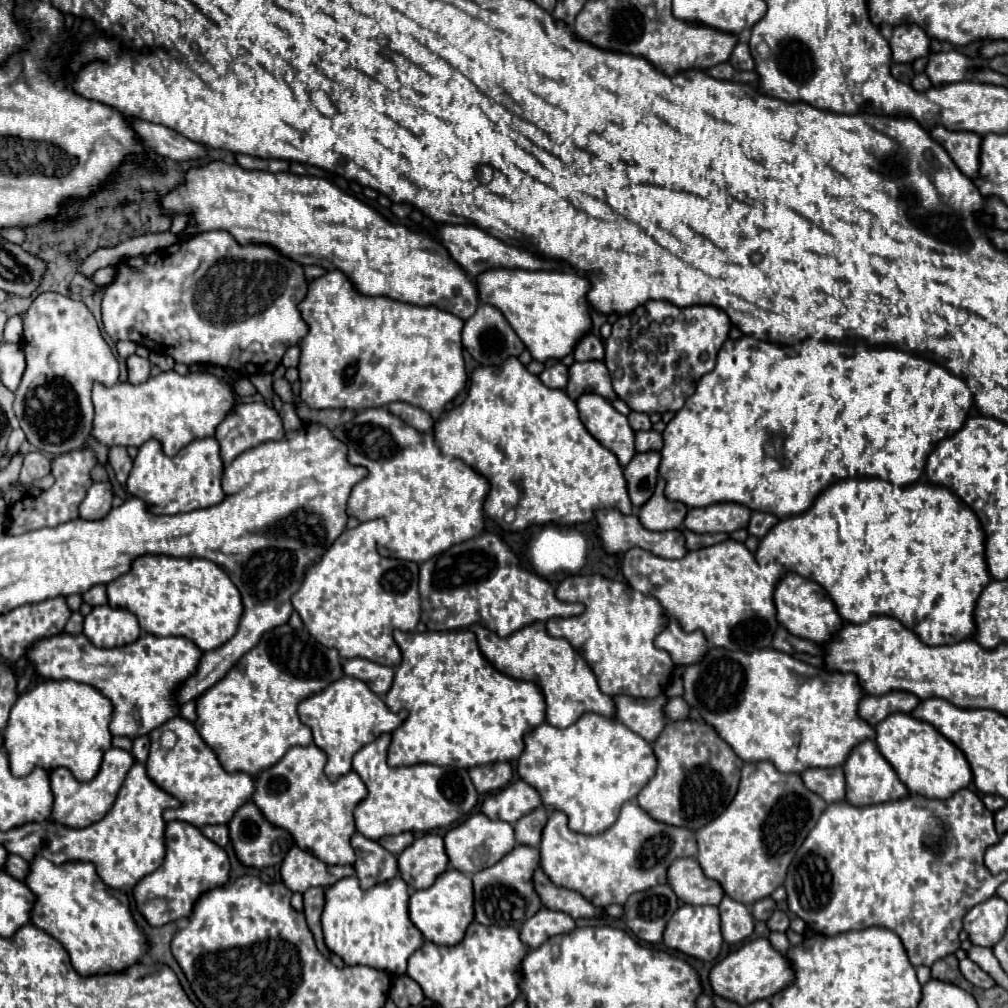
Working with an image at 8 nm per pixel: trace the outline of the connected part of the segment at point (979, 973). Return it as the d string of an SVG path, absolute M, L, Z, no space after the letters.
M963 958L963 960L959 962L959 968L961 968L961 974L963 974L971 984L975 984L975 986L979 986L979 988L995 986L995 980L993 980L987 972L983 972L973 960Z

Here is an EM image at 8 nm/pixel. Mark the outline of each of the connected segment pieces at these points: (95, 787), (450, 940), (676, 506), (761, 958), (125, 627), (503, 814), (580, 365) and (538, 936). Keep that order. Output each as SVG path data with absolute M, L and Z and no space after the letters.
M109 748L105 752L103 764L101 764L97 776L89 782L77 782L67 768L51 770L49 778L51 778L51 790L53 790L55 800L53 800L49 820L57 822L61 826L67 826L67 828L75 828L75 830L87 828L89 824L101 820L107 814L109 806L113 804L113 798L117 796L117 790L121 788L121 782L125 780L125 774L129 772L129 766L133 766L133 762L135 762L135 758L127 750Z
M447 868L443 874L437 876L433 886L425 890L417 890L409 898L409 918L419 928L423 938L435 944L453 946L457 944L463 934L465 926L473 922L473 886L471 876L461 874L459 870Z
M659 478L653 498L645 506L641 506L641 510L637 510L637 516L647 530L675 530L683 524L683 518L687 514L687 506L667 500L663 490L665 480Z
M757 938L743 944L737 952L731 952L727 958L717 962L709 972L709 984L713 992L741 1006L747 1006L755 1000L771 998L775 992L783 990L789 982L793 982L793 970L789 968L787 958L781 952L777 952L767 938Z
M95 606L85 616L83 634L95 644L95 646L123 646L129 642L135 642L141 636L141 628L137 624L137 618L123 608L111 608L111 606Z
M517 780L497 792L487 794L481 802L481 814L485 814L491 820L503 820L513 824L517 822L517 818L529 814L529 810L537 806L541 806L537 790L533 790L523 780Z
M589 360L589 362L573 362L569 366L569 382L565 392L569 398L577 400L581 394L593 392L607 400L615 400L615 392L611 388L609 370L601 360Z
M541 908L533 918L523 922L519 938L527 948L537 948L549 936L565 934L565 930L573 930L573 926L575 926L575 920L569 914Z

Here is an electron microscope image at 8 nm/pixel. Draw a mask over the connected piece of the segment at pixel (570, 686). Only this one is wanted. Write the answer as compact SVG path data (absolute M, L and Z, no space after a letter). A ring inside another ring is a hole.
M535 622L507 638L499 638L495 632L483 626L471 626L483 646L483 656L503 674L533 682L545 696L545 720L555 728L567 728L585 712L595 712L605 718L615 718L615 700L601 692L597 678L589 664L565 642L563 638L553 638L545 634L545 624Z

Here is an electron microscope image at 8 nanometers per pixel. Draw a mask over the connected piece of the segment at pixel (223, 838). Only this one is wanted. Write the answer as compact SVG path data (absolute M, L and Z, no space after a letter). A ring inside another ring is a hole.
M203 826L201 828L201 832L211 840L211 842L215 842L217 846L227 846L227 842L229 842L229 830L227 830L227 826Z

